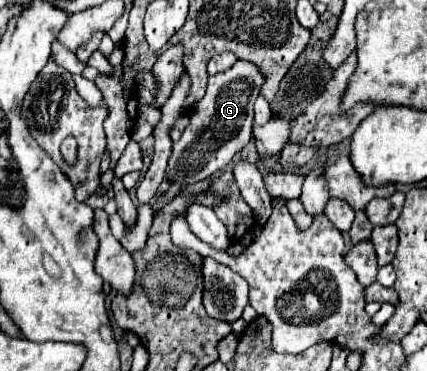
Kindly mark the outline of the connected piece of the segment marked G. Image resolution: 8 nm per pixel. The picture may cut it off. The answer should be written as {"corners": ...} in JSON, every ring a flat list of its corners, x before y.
{"corners":[[237,60,227,72,209,78,207,94,197,102,197,114,191,116,191,124,183,132,181,140,173,144,173,154,167,166,167,178,183,186,201,182,215,172,221,172,237,152,241,152,251,140,253,128,253,102,259,96,259,88,265,82,265,74,249,60]]}

